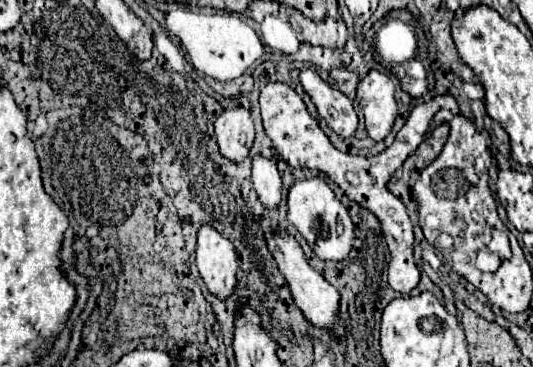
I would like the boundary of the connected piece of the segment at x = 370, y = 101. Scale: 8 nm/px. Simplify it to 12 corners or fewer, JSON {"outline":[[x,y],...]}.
{"outline":[[369,71],[355,99],[377,143],[399,113],[393,81]]}

